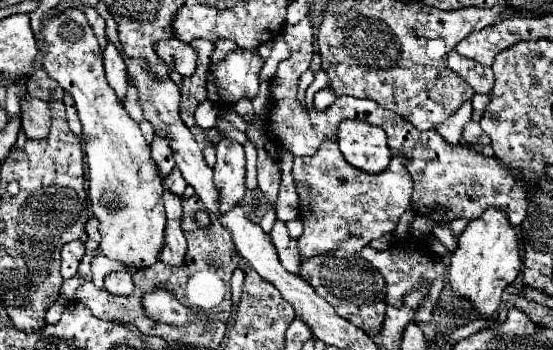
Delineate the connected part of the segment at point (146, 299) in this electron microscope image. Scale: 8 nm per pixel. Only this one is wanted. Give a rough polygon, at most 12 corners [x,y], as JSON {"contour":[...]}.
{"contour":[[169,290],[147,292],[143,308],[161,324],[185,326],[197,320]]}

